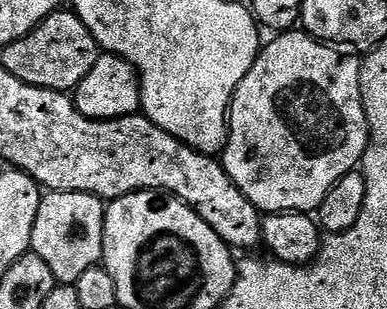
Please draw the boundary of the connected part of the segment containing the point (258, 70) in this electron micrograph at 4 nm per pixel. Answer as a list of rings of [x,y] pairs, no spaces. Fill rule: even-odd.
[[[295,29],[284,31],[273,36],[270,44],[259,50],[252,69],[240,81],[236,89],[234,99],[230,103],[230,139],[226,142],[226,150],[220,156],[222,168],[232,177],[232,181],[252,201],[252,205],[262,213],[314,213],[319,205],[328,197],[328,193],[350,171],[355,170],[361,164],[366,155],[366,149],[370,146],[370,126],[366,120],[366,110],[362,100],[362,65],[363,60],[357,54],[347,53],[337,46],[324,43],[320,39],[314,39],[307,35],[305,30]]]

